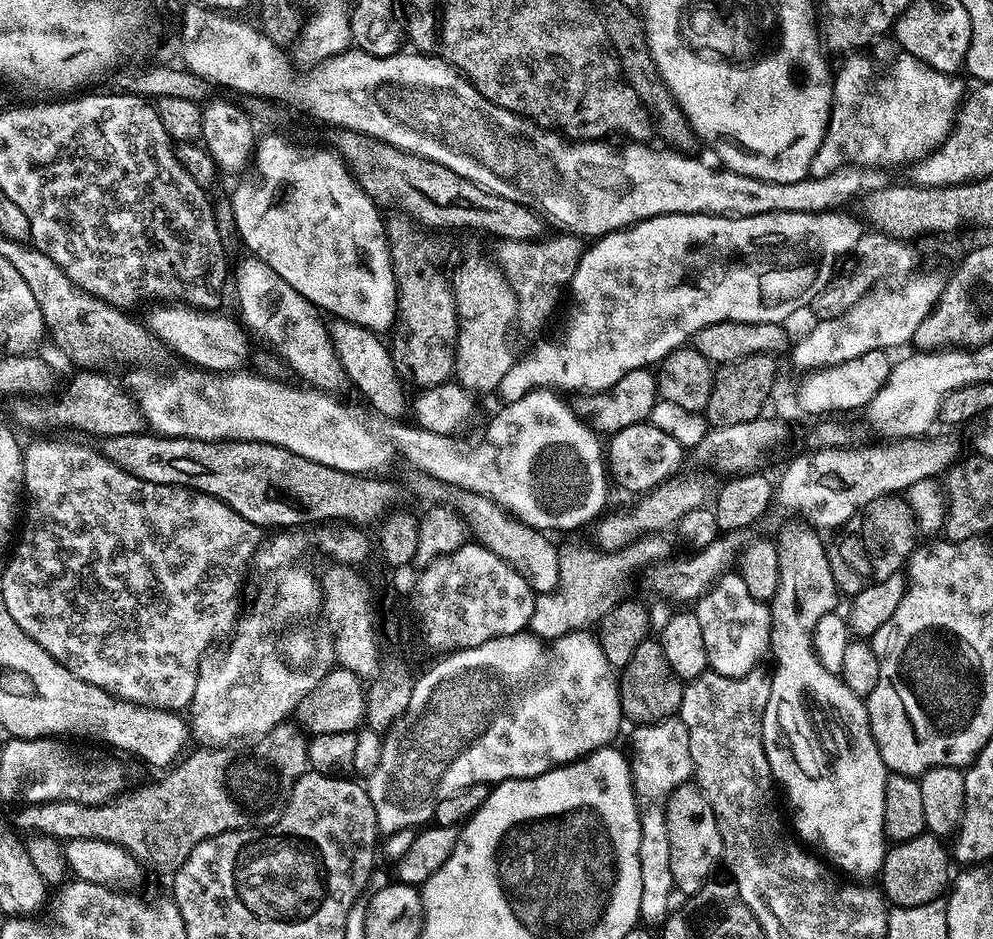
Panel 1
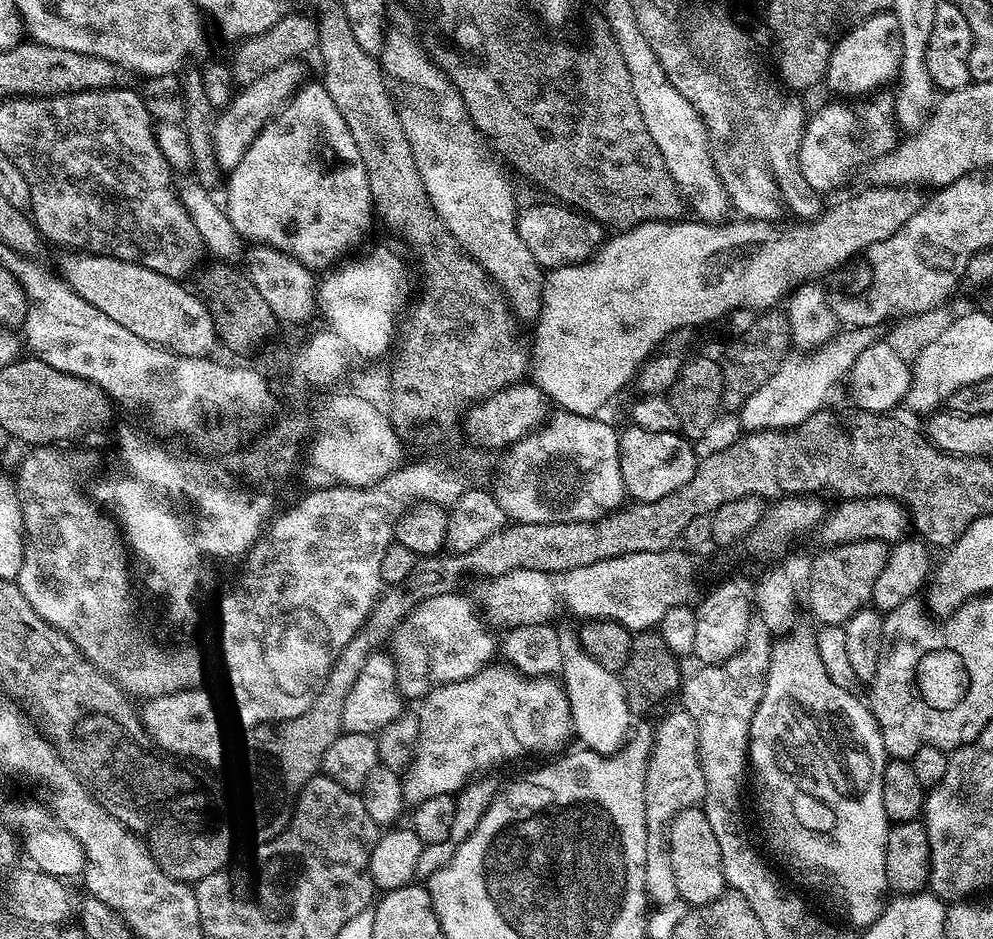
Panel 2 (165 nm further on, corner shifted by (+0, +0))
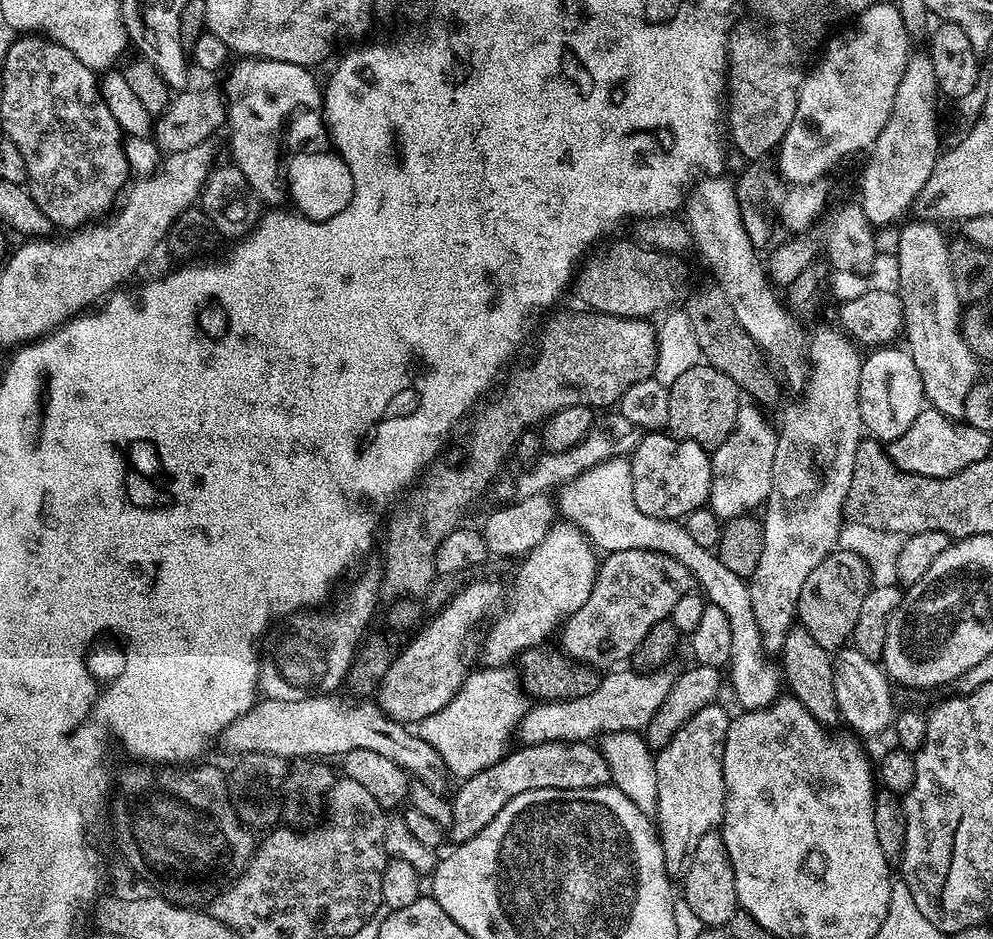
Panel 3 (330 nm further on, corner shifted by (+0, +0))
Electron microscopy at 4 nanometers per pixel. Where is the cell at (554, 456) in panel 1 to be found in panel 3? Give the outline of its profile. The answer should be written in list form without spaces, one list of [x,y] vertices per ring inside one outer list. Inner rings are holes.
[[[615,456],[612,460],[602,462],[590,470],[583,472],[581,476],[563,485],[559,489],[558,512],[569,524],[575,524],[585,536],[592,541],[597,549],[605,553],[621,552],[622,550],[654,550],[667,556],[673,556],[686,570],[690,570],[693,581],[702,589],[707,603],[718,606],[726,618],[730,618],[730,669],[732,668],[732,692],[736,700],[744,710],[753,708],[769,708],[782,692],[782,668],[776,664],[767,648],[764,647],[764,636],[758,630],[758,622],[754,618],[754,606],[750,602],[749,581],[743,576],[734,574],[734,570],[726,570],[722,566],[719,555],[713,549],[706,546],[698,546],[690,534],[687,533],[685,525],[675,520],[655,520],[650,514],[642,514],[634,502],[634,486],[632,485],[632,465],[623,456]]]

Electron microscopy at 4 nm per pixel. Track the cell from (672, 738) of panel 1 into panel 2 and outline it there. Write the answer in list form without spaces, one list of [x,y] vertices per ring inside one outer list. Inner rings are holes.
[[[677,710],[666,717],[656,732],[646,773],[646,826],[648,846],[646,848],[646,888],[653,905],[675,905],[680,900],[678,878],[674,878],[674,866],[668,848],[668,827],[677,814],[687,808],[697,807],[706,794],[704,765],[700,757],[700,734],[696,717],[689,712]]]

